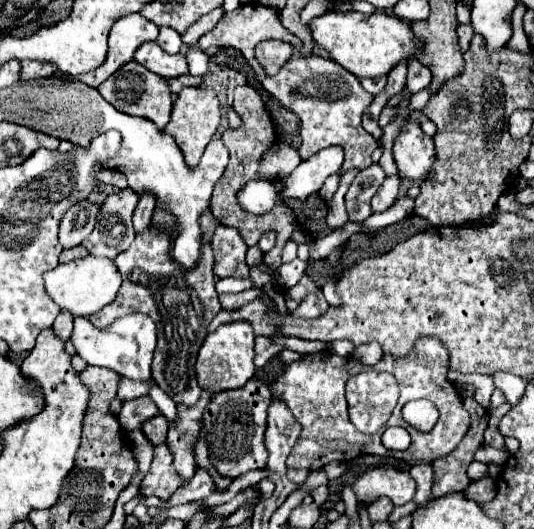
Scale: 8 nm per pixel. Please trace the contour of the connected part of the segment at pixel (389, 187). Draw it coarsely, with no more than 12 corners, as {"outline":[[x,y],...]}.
{"outline":[[402,177],[384,179],[372,199],[374,213],[386,211],[398,197]]}

